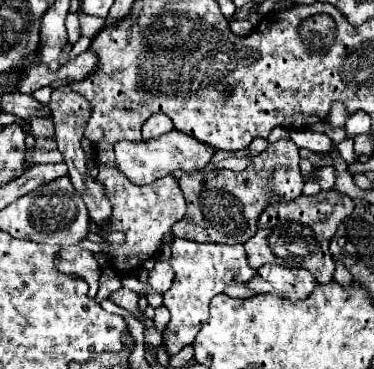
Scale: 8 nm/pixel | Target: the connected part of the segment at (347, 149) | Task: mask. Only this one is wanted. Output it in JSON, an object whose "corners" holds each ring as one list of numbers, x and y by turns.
{"corners":[[343,140,341,144,337,144,337,146,341,146,341,148,339,148,339,154,341,154,341,158,343,158,345,162,349,162,349,164,357,162,355,160,353,144,353,140]]}

